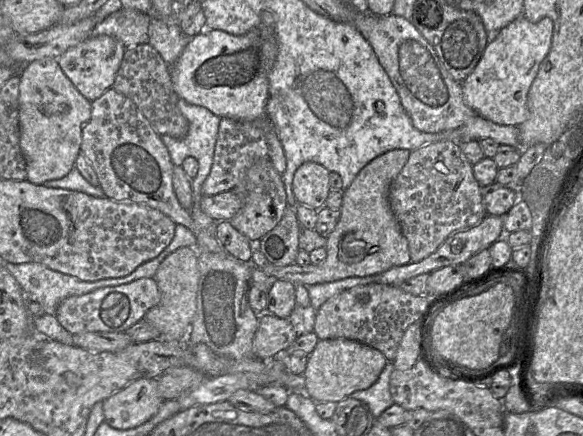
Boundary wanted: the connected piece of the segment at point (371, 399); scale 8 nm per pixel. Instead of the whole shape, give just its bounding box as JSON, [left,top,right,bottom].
[349,362,394,419]

